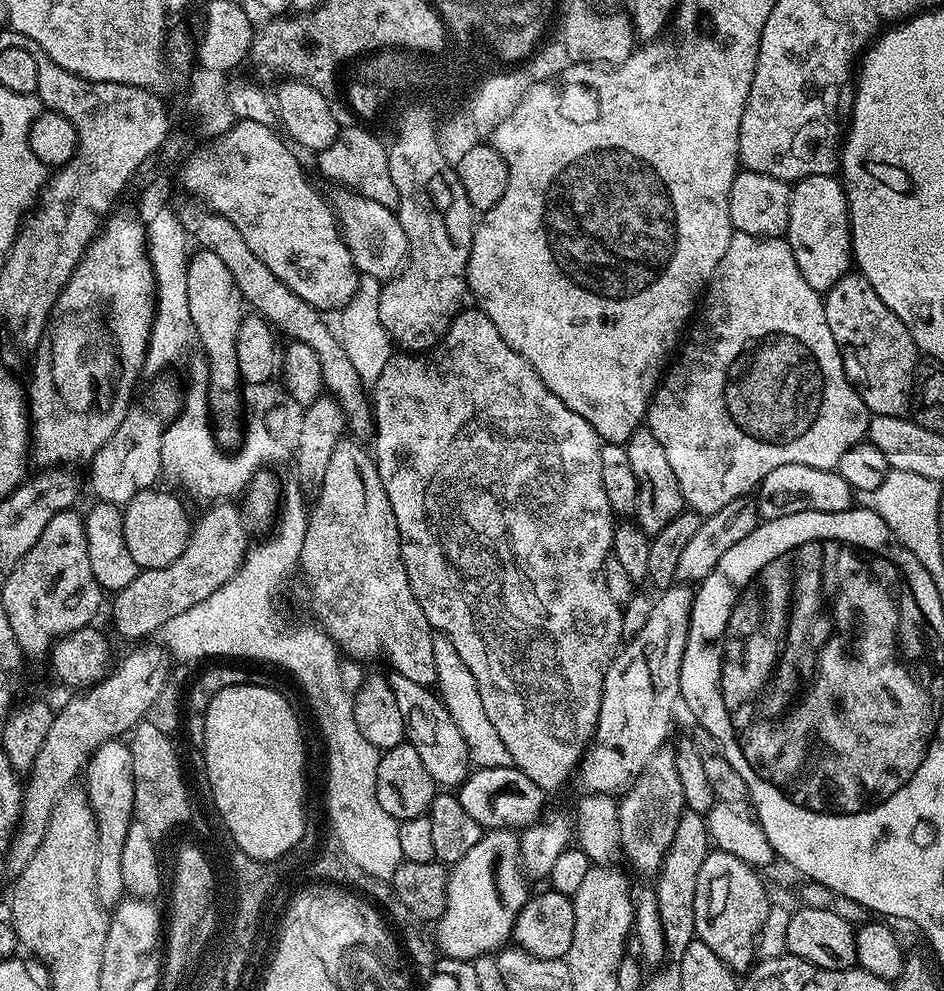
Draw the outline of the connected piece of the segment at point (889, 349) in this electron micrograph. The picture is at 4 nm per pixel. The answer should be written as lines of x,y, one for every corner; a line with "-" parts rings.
849,270
842,278
838,278
835,286
823,293
822,299
826,310
826,322
830,325
830,334
834,334
834,342
838,342
840,347
840,356
844,360
848,380
862,398
869,413
876,408
872,416
904,416
913,407
914,385
918,380
918,375
916,376
918,349
910,330
906,330
898,314
894,314
894,310
890,310
890,306
886,306
886,302
878,298
878,294
874,294
874,286
870,286
870,282
866,282
866,278
861,276
859,271

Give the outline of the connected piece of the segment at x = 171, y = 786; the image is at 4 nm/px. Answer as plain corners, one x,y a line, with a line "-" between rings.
145,718
127,737
130,758
134,758
134,820
146,826
154,838
161,838
188,820
192,804
188,801
188,784
180,769
180,756
172,745
173,737
158,730

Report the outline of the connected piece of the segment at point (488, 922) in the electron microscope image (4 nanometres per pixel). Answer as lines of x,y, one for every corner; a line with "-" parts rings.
494,828
485,831
477,844
465,856
458,858
456,864
451,865
446,890
446,906
439,920
434,924
434,940
439,951
447,959
471,962
480,956
503,949
509,943
516,916
530,898
527,882
529,883
520,862
519,835
511,828

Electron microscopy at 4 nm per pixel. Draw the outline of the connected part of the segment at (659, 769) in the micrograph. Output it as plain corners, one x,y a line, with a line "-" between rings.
661,750
618,800
622,852
632,859
638,871
649,874
659,872
664,855
670,850
670,842
674,842
674,830
678,830
678,822
685,810
682,781
678,778
678,766
674,766
674,755
671,751

